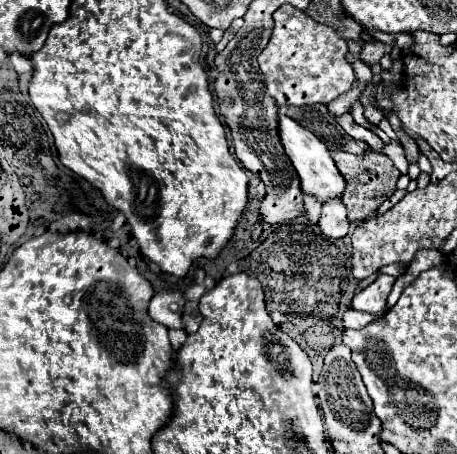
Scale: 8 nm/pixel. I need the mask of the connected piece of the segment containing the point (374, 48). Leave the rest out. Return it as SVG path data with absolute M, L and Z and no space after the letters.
M366 40L362 44L362 52L360 52L360 58L366 62L366 64L376 64L380 62L380 58L384 54L388 54L392 50L392 46L384 44L384 42L376 42L376 40Z

